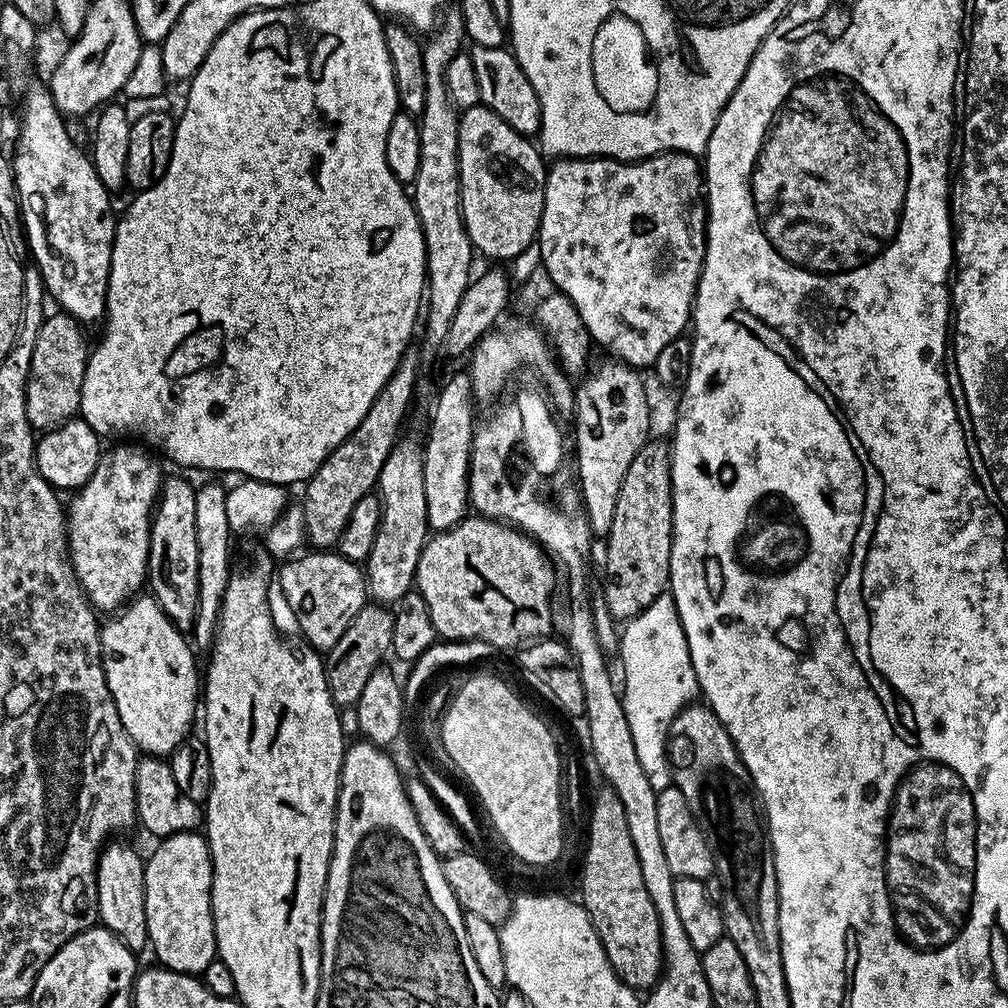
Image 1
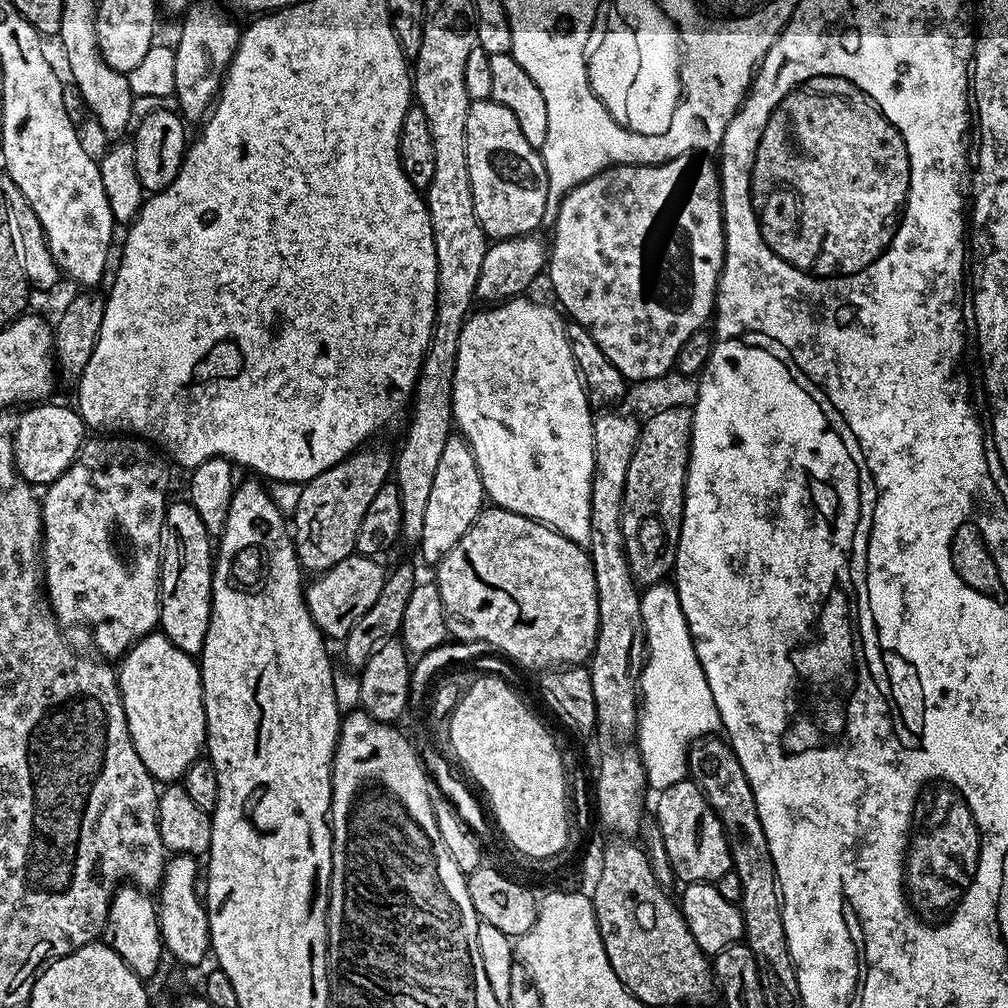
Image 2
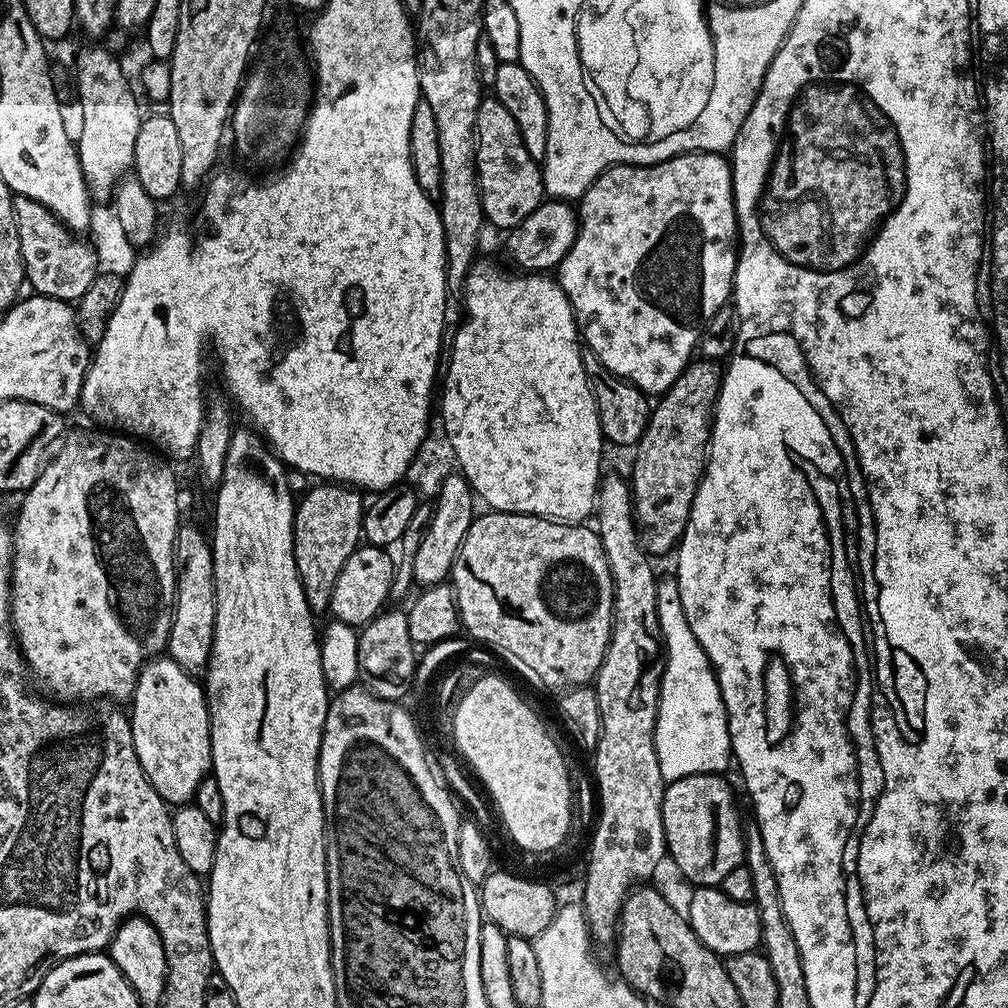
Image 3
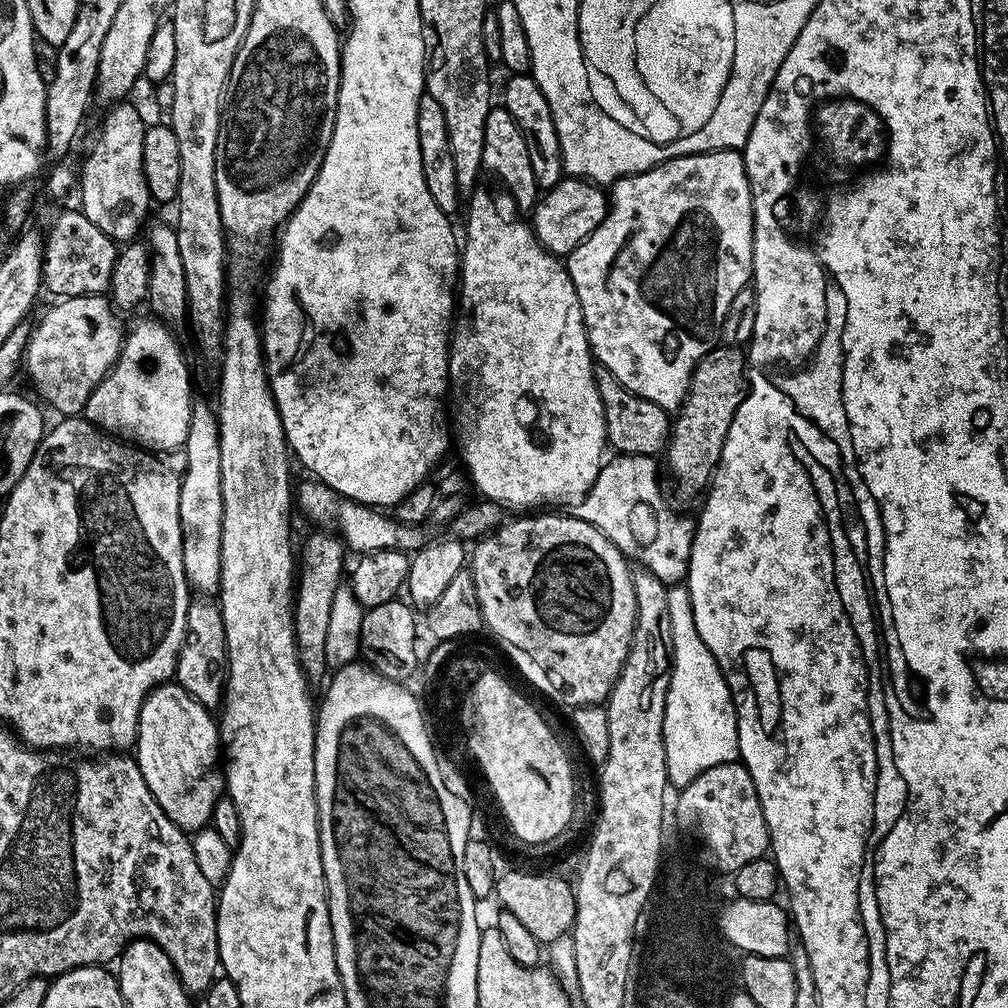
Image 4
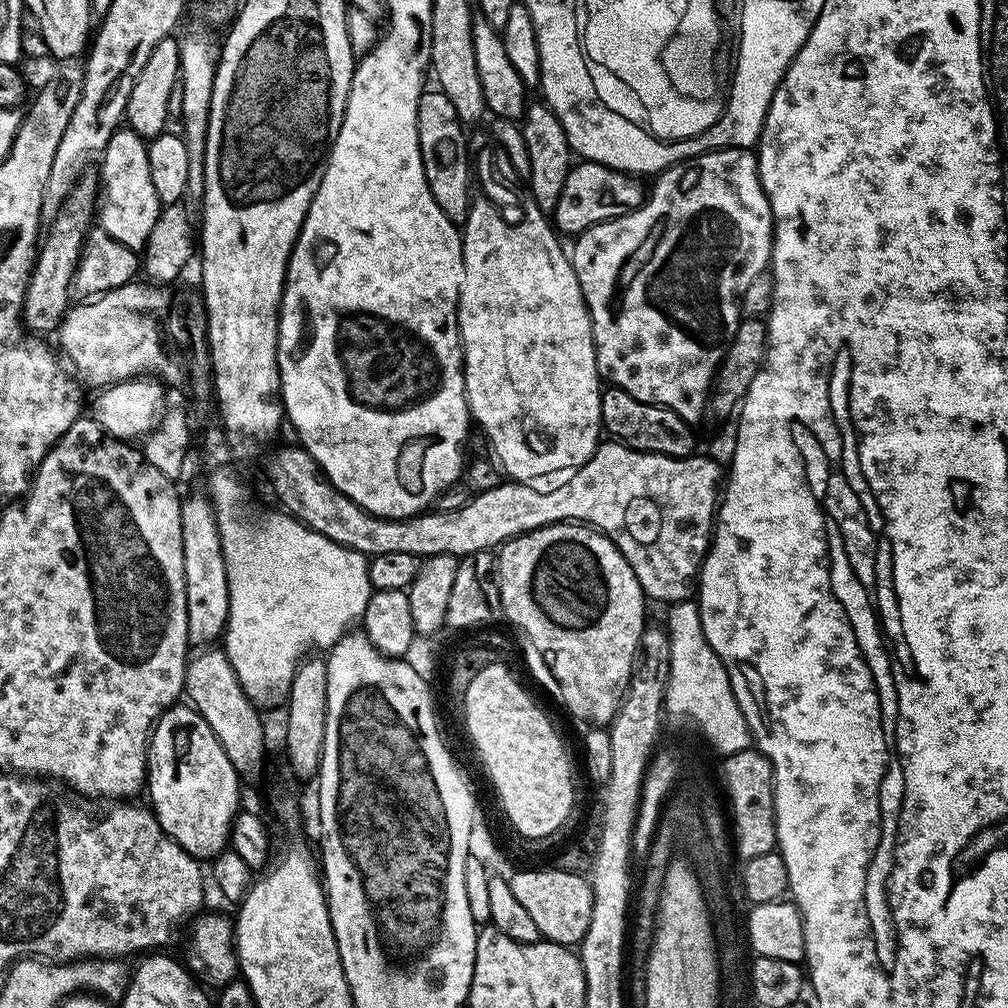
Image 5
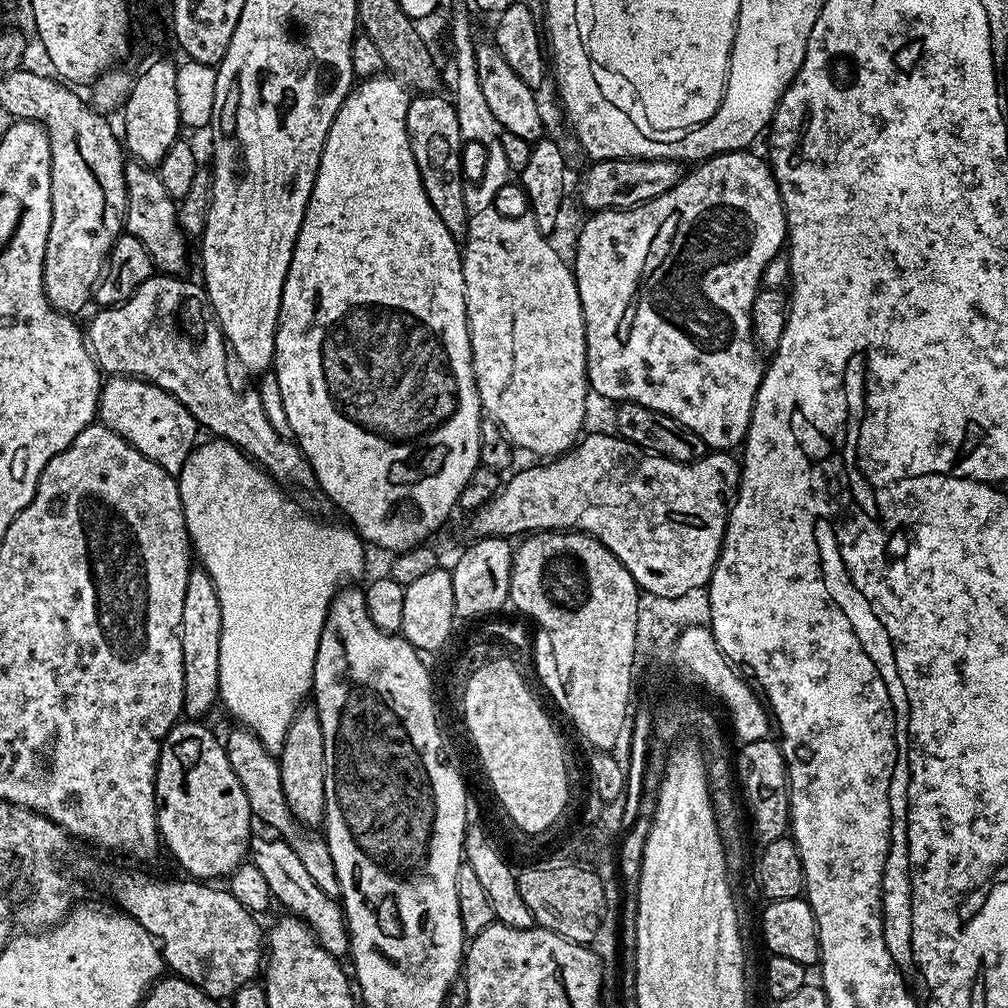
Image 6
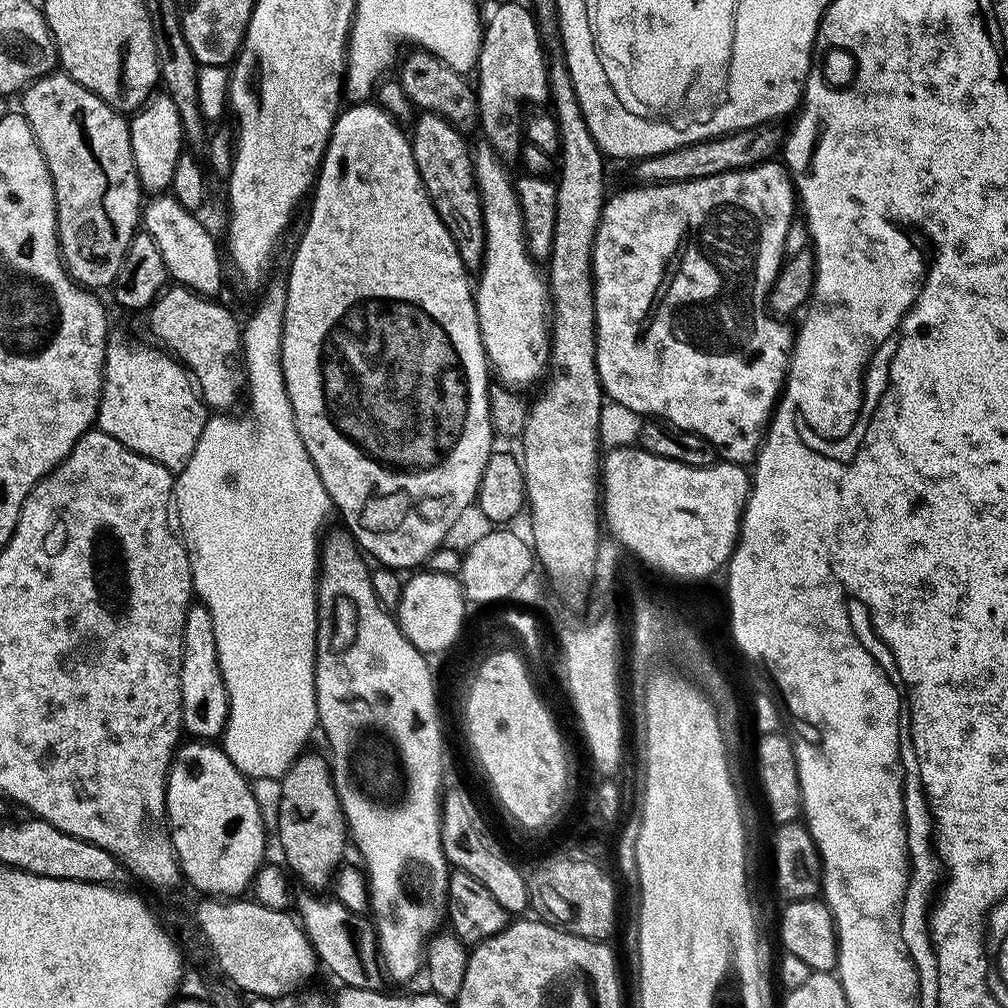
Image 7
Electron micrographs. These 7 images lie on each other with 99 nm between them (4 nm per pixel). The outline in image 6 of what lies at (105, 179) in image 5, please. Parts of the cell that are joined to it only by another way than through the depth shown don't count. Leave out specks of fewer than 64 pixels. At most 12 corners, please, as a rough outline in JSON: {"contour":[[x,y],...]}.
{"contour":[[124,165],[127,235],[164,274],[188,244],[159,171]]}

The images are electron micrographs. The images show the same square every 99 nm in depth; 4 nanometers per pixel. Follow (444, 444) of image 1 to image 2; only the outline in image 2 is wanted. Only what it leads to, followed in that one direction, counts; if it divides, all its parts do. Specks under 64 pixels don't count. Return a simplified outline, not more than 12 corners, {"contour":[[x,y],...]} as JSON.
{"contour":[[449,436],[418,541],[440,563],[486,507],[474,454]]}

